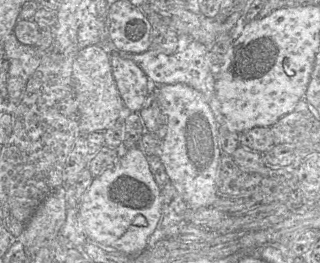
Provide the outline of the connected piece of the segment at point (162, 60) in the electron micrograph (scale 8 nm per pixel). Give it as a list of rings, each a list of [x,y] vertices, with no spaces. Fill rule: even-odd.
[[[98,18],[98,29],[100,30],[100,44],[105,47],[109,53],[117,53],[124,59],[135,62],[149,78],[151,83],[156,85],[168,84],[185,84],[199,91],[208,105],[218,123],[223,123],[223,117],[220,113],[220,103],[215,93],[215,80],[217,75],[217,64],[213,60],[212,54],[208,51],[208,47],[197,41],[192,40],[183,51],[177,51],[171,55],[155,52],[151,49],[144,53],[134,54],[119,51],[111,39],[107,31],[107,20]]]

